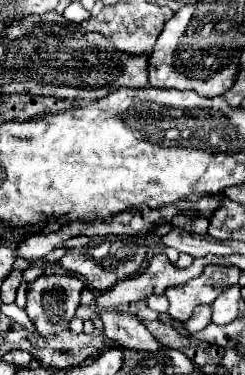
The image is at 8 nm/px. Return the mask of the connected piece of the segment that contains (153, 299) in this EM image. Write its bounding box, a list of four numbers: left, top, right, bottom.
[147,295,169,313]

